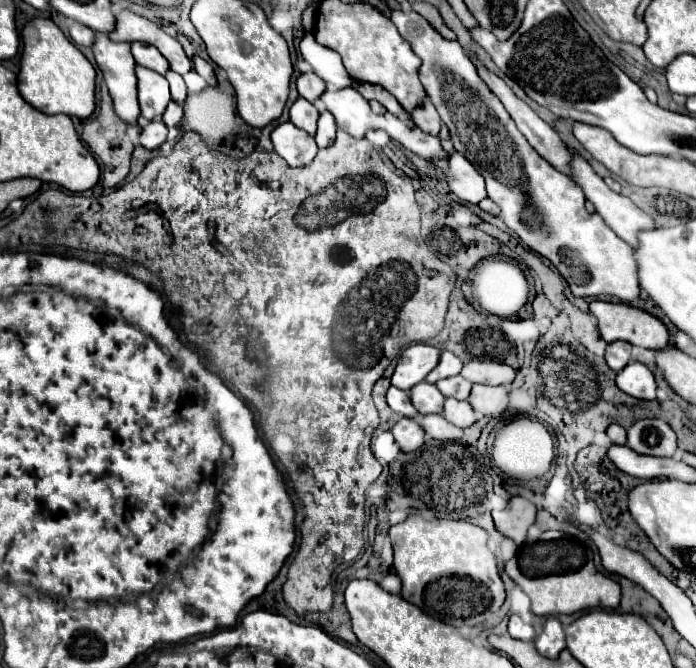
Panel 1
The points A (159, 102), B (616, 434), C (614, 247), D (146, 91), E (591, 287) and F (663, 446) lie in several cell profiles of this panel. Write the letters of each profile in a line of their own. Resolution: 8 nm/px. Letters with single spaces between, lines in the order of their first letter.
A D
B
C E
F

